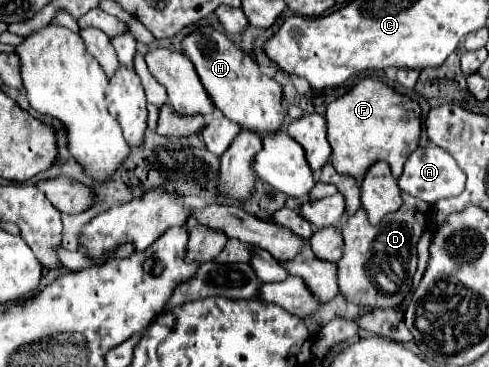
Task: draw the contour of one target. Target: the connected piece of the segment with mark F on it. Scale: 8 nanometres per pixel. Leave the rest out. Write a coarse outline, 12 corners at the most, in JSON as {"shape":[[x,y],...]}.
{"shape":[[364,78],[326,108],[334,168],[394,178],[422,136],[422,108]]}

